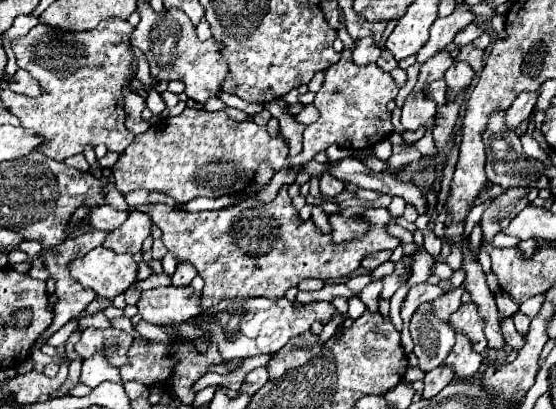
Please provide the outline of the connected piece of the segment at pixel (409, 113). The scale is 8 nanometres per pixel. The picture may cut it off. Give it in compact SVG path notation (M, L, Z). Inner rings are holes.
M413 91L405 105L403 105L403 115L401 115L401 125L409 131L417 131L421 127L431 129L435 125L435 113L437 113L437 103L433 99L421 99L421 91Z

